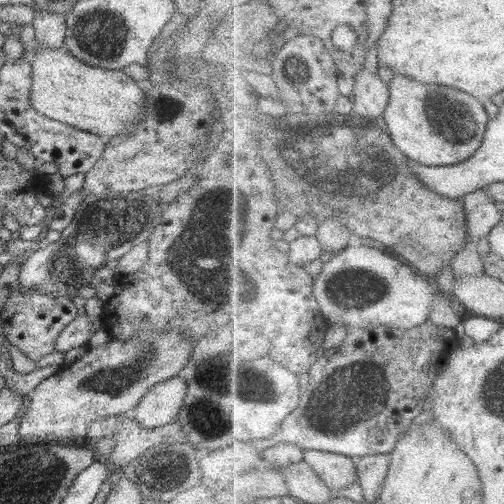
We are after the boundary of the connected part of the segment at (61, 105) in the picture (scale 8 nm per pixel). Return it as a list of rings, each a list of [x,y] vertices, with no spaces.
[[[41,42],[36,43],[38,51],[28,53],[32,63],[30,102],[36,112],[112,140],[114,136],[129,132],[139,122],[145,108],[145,92],[123,70],[88,66],[74,58],[65,46],[52,49]]]

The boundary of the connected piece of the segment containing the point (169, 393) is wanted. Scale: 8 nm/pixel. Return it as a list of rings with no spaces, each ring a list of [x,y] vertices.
[[[181,376],[155,384],[139,400],[130,416],[142,428],[152,429],[175,423],[188,390],[189,387]]]

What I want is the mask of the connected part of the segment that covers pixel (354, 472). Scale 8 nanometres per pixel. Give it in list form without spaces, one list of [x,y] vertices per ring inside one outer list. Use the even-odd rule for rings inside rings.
[[[305,450],[305,461],[334,490],[344,490],[359,483],[358,460],[343,454],[323,450]]]

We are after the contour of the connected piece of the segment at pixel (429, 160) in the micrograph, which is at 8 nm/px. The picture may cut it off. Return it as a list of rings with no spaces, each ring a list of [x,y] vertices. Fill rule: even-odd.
[[[402,74],[394,75],[390,86],[391,103],[383,122],[411,159],[428,166],[452,166],[466,162],[482,148],[492,117],[476,96],[450,86],[424,84]]]

